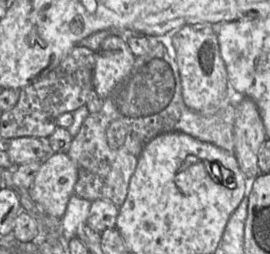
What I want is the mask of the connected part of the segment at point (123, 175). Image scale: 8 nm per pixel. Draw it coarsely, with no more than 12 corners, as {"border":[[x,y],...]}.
{"border":[[159,42],[67,151],[86,223],[115,228],[139,156],[182,132],[233,153],[233,102],[182,99]]}

